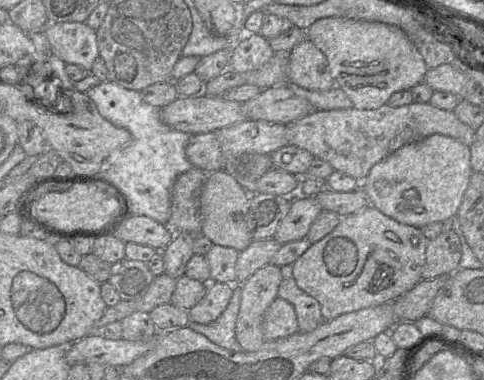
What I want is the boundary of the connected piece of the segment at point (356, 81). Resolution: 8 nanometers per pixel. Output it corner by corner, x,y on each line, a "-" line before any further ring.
327,17
317,20
306,31
307,38
326,56
335,85
347,94
357,109
379,108
392,94
424,82
428,67
414,43
398,26

